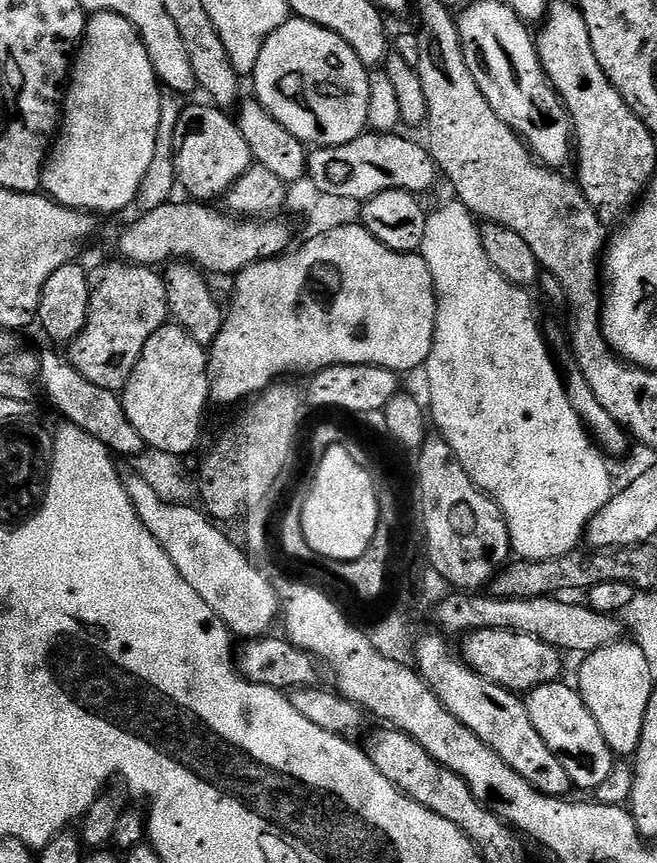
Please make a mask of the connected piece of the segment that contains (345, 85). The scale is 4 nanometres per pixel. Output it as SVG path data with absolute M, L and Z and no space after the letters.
M290 18L278 30L274 30L274 34L270 34L270 38L262 46L262 54L258 54L258 62L256 69L252 71L251 83L256 83L255 99L270 113L270 115L282 122L282 126L286 126L286 130L290 130L290 134L294 134L294 138L298 138L306 146L338 146L350 142L354 138L363 136L368 128L368 111L370 110L370 82L368 81L369 69L365 68L364 63L358 58L358 54L354 54L354 50L343 40L338 38L338 34L334 34L330 30L326 30L322 26L318 26L309 20L299 18Z

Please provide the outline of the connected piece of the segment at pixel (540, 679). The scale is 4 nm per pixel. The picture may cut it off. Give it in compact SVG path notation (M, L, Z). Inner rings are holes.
M478 630L463 637L462 659L477 674L517 694L527 694L539 684L555 684L561 679L561 653L534 636L506 630Z

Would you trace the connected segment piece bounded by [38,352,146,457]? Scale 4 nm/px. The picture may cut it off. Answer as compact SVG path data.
M44 352L38 356L38 384L44 387L44 396L64 415L63 419L75 428L86 430L98 442L102 442L109 452L120 456L140 456L146 452L142 434L134 430L130 418L126 418L123 399L110 390L102 390L102 386L94 386L94 382L86 382L78 370L68 361L67 355L56 352Z

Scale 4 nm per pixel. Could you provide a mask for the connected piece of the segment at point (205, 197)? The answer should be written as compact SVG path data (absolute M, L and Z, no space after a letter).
M204 104L190 105L177 118L170 144L175 183L184 187L196 202L212 202L215 196L223 197L254 163L250 146L246 146L246 138L242 138L235 119L227 111Z

